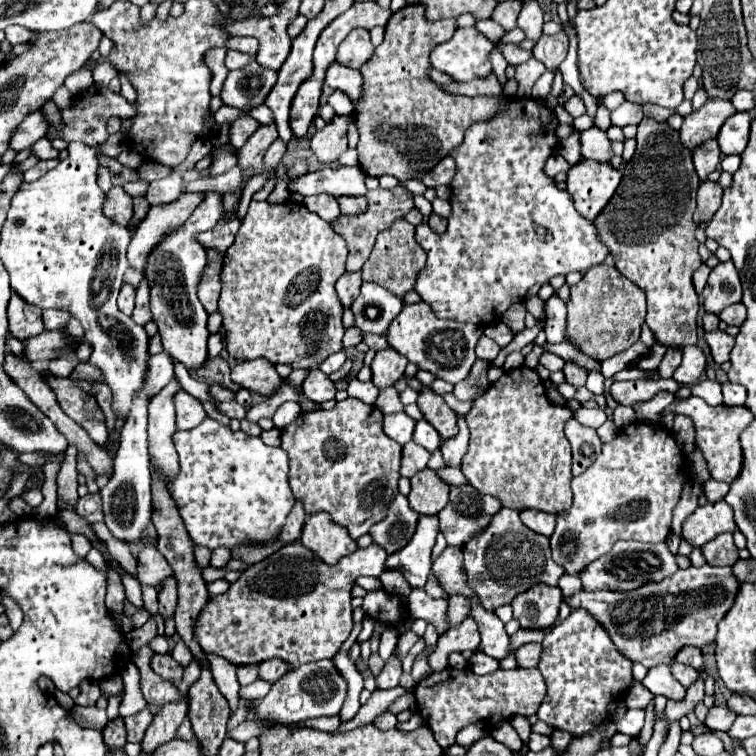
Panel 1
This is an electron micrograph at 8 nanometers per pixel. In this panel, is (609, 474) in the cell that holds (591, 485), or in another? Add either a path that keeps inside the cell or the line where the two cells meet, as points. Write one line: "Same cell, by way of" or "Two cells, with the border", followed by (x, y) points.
Same cell, by way of (598, 477)

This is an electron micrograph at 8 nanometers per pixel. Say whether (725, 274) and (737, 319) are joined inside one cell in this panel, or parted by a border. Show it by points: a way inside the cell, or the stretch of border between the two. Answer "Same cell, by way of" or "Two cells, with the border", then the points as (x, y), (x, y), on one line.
Two cells, with the border (719, 315), (719, 312), (721, 312), (721, 310), (724, 310), (727, 306), (731, 306), (731, 304), (741, 302)

